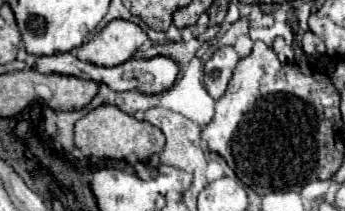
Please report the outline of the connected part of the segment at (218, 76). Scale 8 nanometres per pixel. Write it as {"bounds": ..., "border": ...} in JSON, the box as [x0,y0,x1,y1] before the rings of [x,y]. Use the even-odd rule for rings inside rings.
{"bounds":[204,46,240,100],"border":[[[224,46],[224,48],[216,50],[212,54],[212,58],[204,64],[204,72],[206,72],[204,84],[206,84],[208,94],[214,100],[222,98],[222,94],[226,92],[226,86],[228,86],[228,82],[232,78],[232,72],[234,72],[238,60],[240,58],[238,58],[236,50],[232,46]]]}

